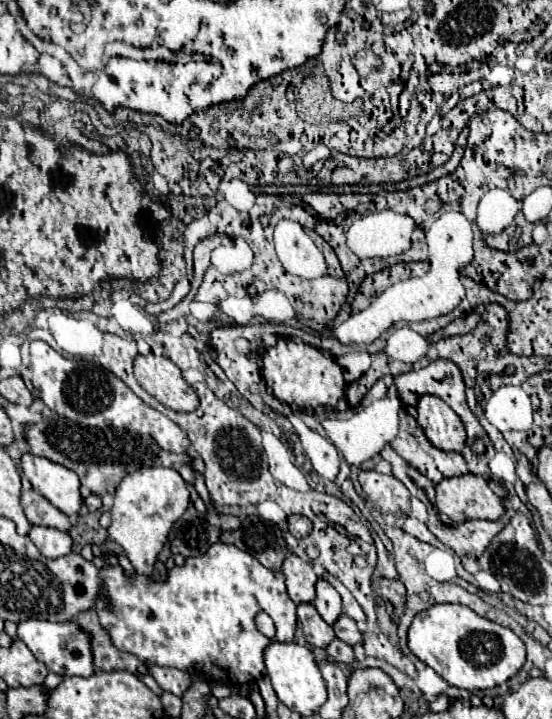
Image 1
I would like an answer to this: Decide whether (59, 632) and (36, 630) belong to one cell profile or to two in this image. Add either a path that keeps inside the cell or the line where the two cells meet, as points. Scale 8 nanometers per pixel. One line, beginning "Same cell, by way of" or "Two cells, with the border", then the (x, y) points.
Same cell, by way of (44, 629)

